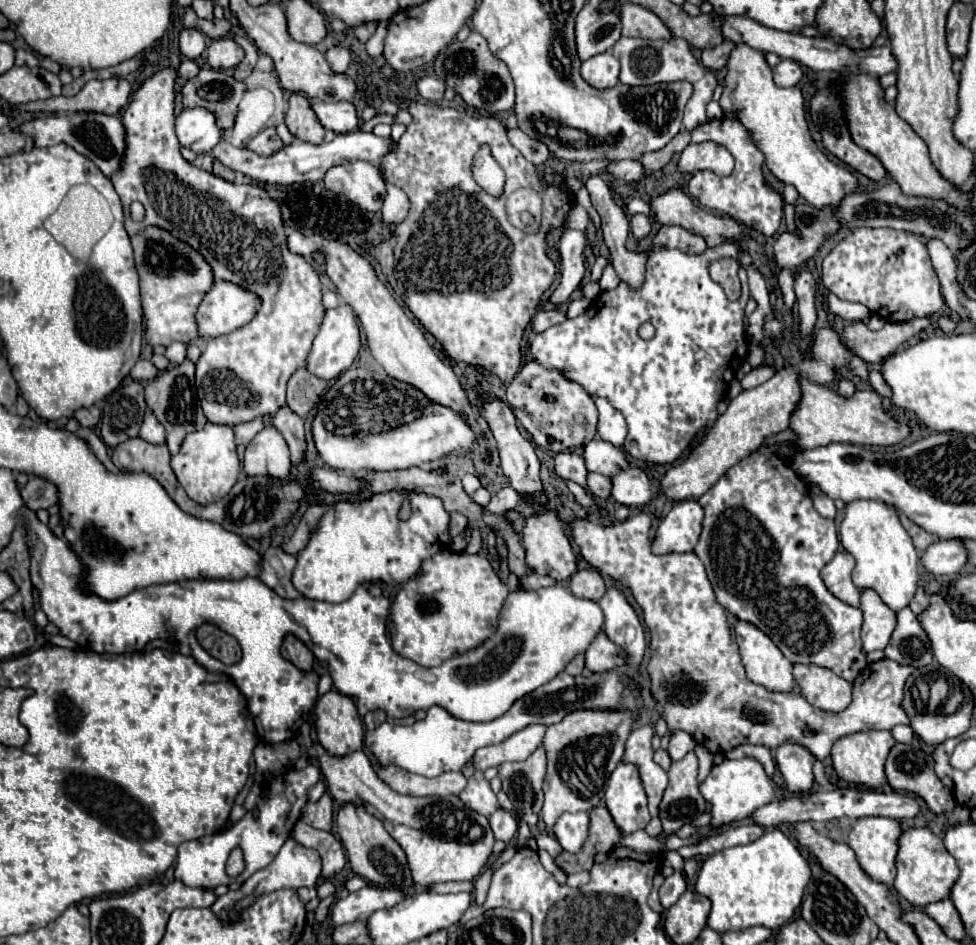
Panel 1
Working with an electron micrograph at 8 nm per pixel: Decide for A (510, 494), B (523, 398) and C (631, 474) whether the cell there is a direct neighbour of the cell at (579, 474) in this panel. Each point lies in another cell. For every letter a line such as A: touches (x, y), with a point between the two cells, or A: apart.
A: apart
B: touches (566, 450)
C: apart

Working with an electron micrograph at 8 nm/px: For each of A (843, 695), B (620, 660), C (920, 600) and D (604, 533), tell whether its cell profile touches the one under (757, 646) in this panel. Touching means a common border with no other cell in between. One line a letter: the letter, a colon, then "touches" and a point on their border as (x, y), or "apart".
A: touches (793, 676)
B: apart
C: apart
D: touches (745, 669)

